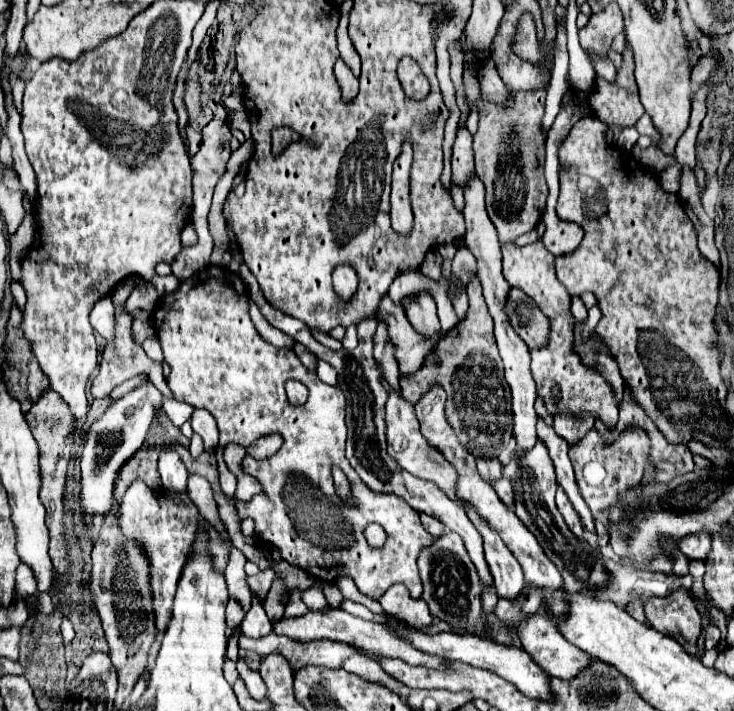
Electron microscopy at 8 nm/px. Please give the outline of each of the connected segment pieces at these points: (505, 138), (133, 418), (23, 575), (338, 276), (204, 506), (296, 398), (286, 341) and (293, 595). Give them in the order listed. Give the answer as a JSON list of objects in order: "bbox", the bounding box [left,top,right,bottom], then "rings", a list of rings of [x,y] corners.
[{"bbox":[474,89,548,243],"rings":[[[540,89],[538,93],[510,93],[506,107],[492,105],[488,101],[480,99],[480,129],[474,135],[474,161],[476,161],[476,175],[486,187],[486,211],[498,231],[500,243],[510,243],[522,233],[528,233],[536,227],[536,223],[542,217],[548,187],[544,181],[544,129],[540,125],[540,119],[544,115],[544,97],[546,89]]]},{"bbox":[80,383,162,525],"rings":[[[144,383],[130,391],[126,397],[108,407],[102,419],[94,421],[86,431],[86,443],[80,453],[80,509],[84,515],[84,525],[92,525],[96,515],[106,515],[114,501],[114,485],[122,465],[144,445],[148,427],[154,421],[156,411],[162,407],[162,393],[152,385]]]},{"bbox":[16,565,36,599],"rings":[[[20,565],[16,569],[16,597],[26,599],[36,591],[36,581],[32,581],[32,573],[28,573],[26,565]]]},{"bbox":[332,265,352,301],"rings":[[[338,265],[332,273],[332,287],[334,293],[342,299],[342,301],[350,301],[352,299],[352,283],[346,283],[344,279],[344,265]]]},{"bbox":[188,475,220,521],"rings":[[[188,475],[188,493],[192,495],[192,501],[200,509],[200,513],[204,513],[204,517],[208,517],[208,521],[220,519],[218,513],[216,513],[212,489],[210,489],[210,485],[204,477]]]},{"bbox":[286,381,308,405],"rings":[[[286,381],[286,395],[290,405],[304,405],[308,397],[308,389],[298,381]]]},{"bbox":[248,297,294,347],"rings":[[[248,297],[249,304],[249,313],[254,323],[258,333],[268,341],[268,343],[272,343],[272,345],[276,345],[276,347],[294,347],[294,339],[292,337],[288,337],[286,333],[282,333],[280,329],[276,329],[276,327],[272,327],[264,317],[262,317],[262,313],[260,313],[260,309],[252,303],[252,299]]]},{"bbox":[285,589,308,617],"rings":[[[294,589],[294,591],[290,592],[290,603],[285,608],[285,617],[299,617],[308,612],[308,608],[300,599],[302,593],[303,592],[298,591],[298,589]]]}]

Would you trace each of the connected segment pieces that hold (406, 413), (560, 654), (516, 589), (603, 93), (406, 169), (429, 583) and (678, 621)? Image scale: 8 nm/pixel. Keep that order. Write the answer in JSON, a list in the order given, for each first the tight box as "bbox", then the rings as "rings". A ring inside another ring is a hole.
[{"bbox":[386,393,456,495],"rings":[[[390,393],[386,401],[386,443],[388,455],[404,471],[436,483],[446,495],[452,493],[452,485],[456,483],[456,471],[452,469],[452,465],[448,465],[448,461],[444,461],[444,457],[440,457],[440,453],[432,453],[432,449],[428,449],[428,443],[424,441],[424,437],[420,437],[420,425],[416,421],[414,407],[408,405],[400,393]]]},{"bbox":[520,613,592,681],"rings":[[[540,613],[532,615],[528,621],[522,621],[522,625],[520,625],[520,641],[522,641],[522,647],[530,653],[530,657],[540,661],[540,665],[544,665],[544,669],[548,669],[548,673],[552,673],[552,677],[570,681],[570,679],[578,677],[584,669],[588,669],[592,665],[592,657],[588,657],[576,645],[568,643],[564,639],[564,635],[556,629],[556,625],[552,621],[548,621]]]},{"bbox":[462,505,524,601],"rings":[[[462,505],[470,517],[470,521],[476,525],[476,529],[480,531],[480,535],[484,537],[484,551],[486,551],[486,561],[490,565],[490,573],[494,577],[494,587],[496,587],[496,595],[508,601],[516,601],[524,589],[524,577],[522,577],[522,569],[518,565],[518,561],[512,557],[512,553],[508,553],[508,549],[504,549],[504,543],[500,541],[498,533],[492,533],[492,529],[488,529],[488,525],[480,525],[480,521],[476,521],[476,513],[472,513],[472,509],[468,509],[468,505]]]},{"bbox":[588,49,644,127],"rings":[[[626,49],[622,53],[622,67],[616,71],[616,81],[608,83],[602,77],[594,79],[594,87],[588,95],[588,105],[596,119],[606,125],[632,127],[644,115],[640,105],[638,87],[634,83],[634,53]]]},{"bbox":[392,145,412,233],"rings":[[[404,145],[402,155],[394,163],[392,177],[392,227],[398,233],[410,233],[412,229],[412,209],[410,209],[410,165],[412,165],[412,147]]]},{"bbox":[418,533,484,635],"rings":[[[446,533],[444,537],[436,539],[430,549],[424,549],[420,553],[418,567],[420,567],[420,577],[424,583],[422,599],[428,603],[430,613],[450,623],[452,627],[464,627],[466,631],[476,631],[478,635],[484,635],[482,617],[480,617],[482,583],[460,537],[456,533]]]},{"bbox":[642,587,702,645],"rings":[[[684,587],[668,597],[650,597],[642,601],[642,605],[646,619],[654,629],[662,633],[680,633],[690,645],[696,643],[702,629],[702,617]]]}]

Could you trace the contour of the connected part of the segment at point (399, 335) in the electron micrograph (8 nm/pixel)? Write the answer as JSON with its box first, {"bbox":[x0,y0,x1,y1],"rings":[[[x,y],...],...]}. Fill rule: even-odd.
{"bbox":[376,295,432,377],"rings":[[[384,295],[380,307],[376,309],[376,319],[388,327],[388,335],[392,345],[396,347],[394,357],[400,367],[400,377],[408,377],[416,373],[424,365],[424,357],[432,347],[432,341],[420,337],[408,325],[408,319],[402,309],[390,309],[390,297]]]}

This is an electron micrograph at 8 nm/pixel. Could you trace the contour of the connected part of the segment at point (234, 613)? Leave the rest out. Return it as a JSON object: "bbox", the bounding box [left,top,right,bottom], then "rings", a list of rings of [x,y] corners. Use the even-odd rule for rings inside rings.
{"bbox":[226,599,246,635],"rings":[[[230,599],[228,605],[226,605],[226,627],[228,627],[226,635],[232,635],[234,633],[234,629],[240,625],[240,621],[244,619],[244,615],[246,613],[242,611],[242,607],[234,599]]]}

